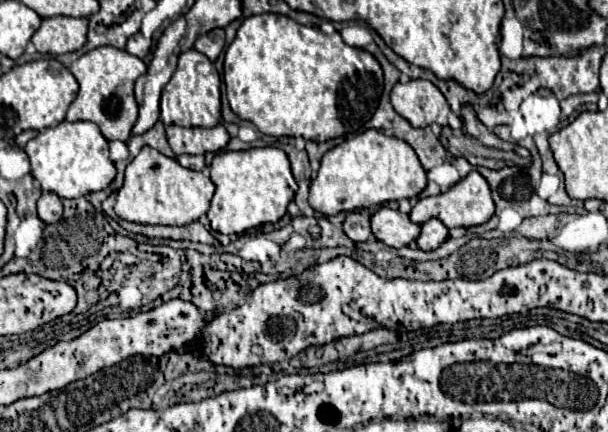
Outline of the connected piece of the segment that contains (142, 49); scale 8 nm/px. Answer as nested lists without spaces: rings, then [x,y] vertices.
[[[138,32],[138,34],[134,34],[132,38],[128,38],[126,52],[132,54],[132,56],[138,56],[138,58],[144,58],[144,56],[150,52],[150,44],[152,44],[152,40],[144,38],[144,36]]]

